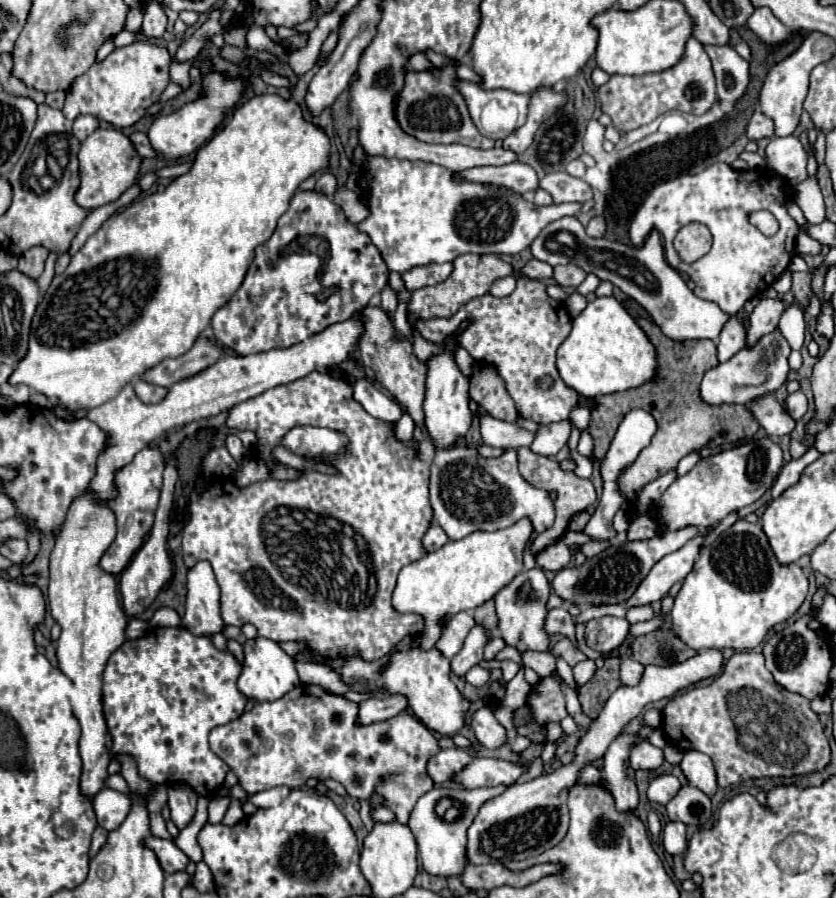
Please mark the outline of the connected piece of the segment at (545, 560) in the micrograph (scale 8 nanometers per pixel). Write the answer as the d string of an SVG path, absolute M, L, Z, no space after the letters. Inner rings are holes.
M560 539L554 545L546 547L542 553L538 553L536 563L548 571L560 571L572 563L572 555L570 555L570 549L566 547L566 543Z

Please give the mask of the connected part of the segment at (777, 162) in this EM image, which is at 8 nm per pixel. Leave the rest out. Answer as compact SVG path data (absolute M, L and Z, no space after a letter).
M794 135L772 137L770 145L766 147L766 161L778 175L786 177L790 185L796 185L808 177L808 153Z

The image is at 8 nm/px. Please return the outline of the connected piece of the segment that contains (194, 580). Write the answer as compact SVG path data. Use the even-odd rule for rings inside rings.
M200 561L188 571L188 597L182 627L200 637L222 633L226 627L220 615L220 589L208 561Z

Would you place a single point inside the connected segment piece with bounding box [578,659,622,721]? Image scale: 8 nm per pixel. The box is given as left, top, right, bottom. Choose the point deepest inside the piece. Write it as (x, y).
(593, 695)

